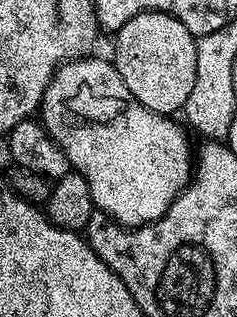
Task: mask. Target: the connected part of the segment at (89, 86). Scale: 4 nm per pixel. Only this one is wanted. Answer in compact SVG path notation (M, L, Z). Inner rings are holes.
M95 57L74 58L51 75L51 83L43 93L41 121L47 135L65 152L72 171L88 182L94 209L108 214L121 226L144 226L165 216L173 200L191 181L193 142L191 146L188 131L179 127L174 117L153 112L135 99L115 71L114 61Z

